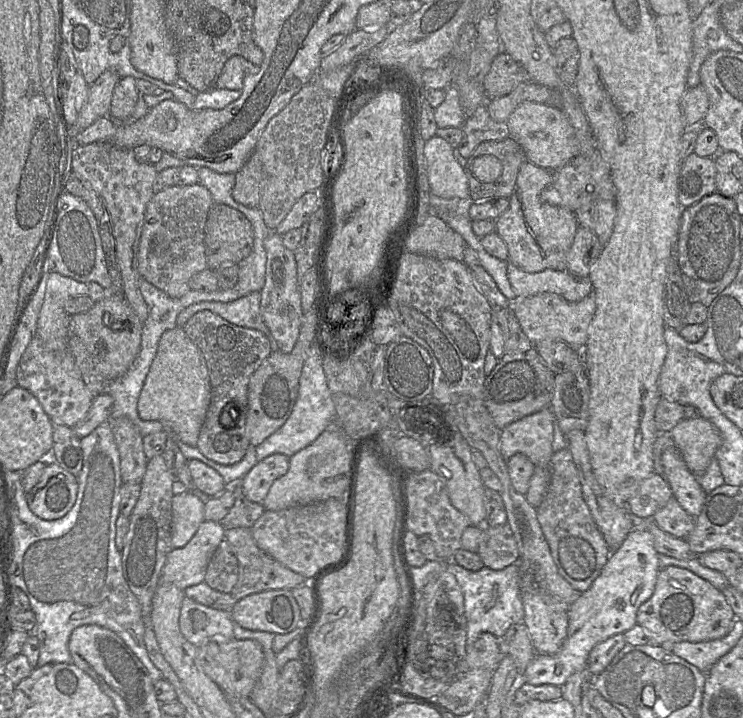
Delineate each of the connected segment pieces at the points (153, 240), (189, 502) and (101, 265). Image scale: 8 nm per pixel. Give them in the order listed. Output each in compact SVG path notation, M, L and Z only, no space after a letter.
M201 184L172 186L155 193L147 204L138 251L138 272L172 298L189 292L190 278L207 268L205 224L214 201Z
M191 492L172 499L172 547L184 547L197 532L204 518L205 504Z
M62 191L58 198L57 221L47 262L50 272L85 284L95 282L106 290L112 290L98 222L87 203L68 191Z

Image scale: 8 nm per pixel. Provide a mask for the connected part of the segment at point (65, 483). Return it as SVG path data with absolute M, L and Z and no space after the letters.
M51 459L47 460L44 472L39 482L26 493L30 510L39 518L53 521L64 517L73 507L77 498L78 480L70 472L64 470Z

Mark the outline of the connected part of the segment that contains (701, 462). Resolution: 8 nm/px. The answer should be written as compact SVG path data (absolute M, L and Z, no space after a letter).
M703 417L682 419L670 434L695 477L706 471L722 443L719 431Z

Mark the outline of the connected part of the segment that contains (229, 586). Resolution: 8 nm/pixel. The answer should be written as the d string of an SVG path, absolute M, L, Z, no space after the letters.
M224 539L214 552L204 582L214 590L231 593L238 579L238 560Z

